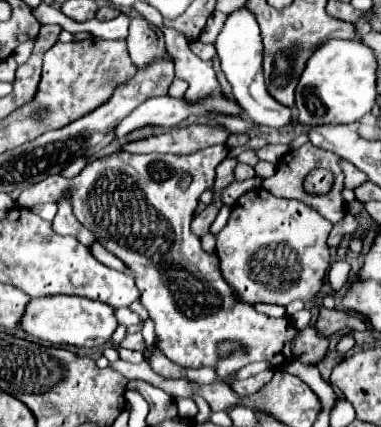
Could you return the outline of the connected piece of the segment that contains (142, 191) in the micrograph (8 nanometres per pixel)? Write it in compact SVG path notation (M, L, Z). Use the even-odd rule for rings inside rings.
M214 145L190 155L154 155L154 153L132 155L128 151L120 151L90 161L78 177L67 179L60 173L50 175L44 181L26 188L17 201L21 206L31 209L41 203L57 203L57 200L61 200L64 195L70 195L73 213L80 219L80 223L92 231L96 231L98 223L98 239L106 239L106 249L116 257L120 257L128 273L134 277L136 287L140 289L140 301L146 307L156 327L156 347L180 367L186 369L214 367L218 377L224 383L232 385L236 371L240 371L244 365L256 361L272 361L276 353L280 353L284 345L296 337L296 329L288 317L270 319L266 315L256 313L254 305L236 301L232 297L228 283L220 275L218 259L204 253L200 247L200 239L190 231L198 199L204 189L212 187L214 169L226 155L228 155L226 145ZM182 171L188 171L192 175L192 183L186 191L178 189L178 179ZM222 341L238 341L242 343L242 349L238 353L222 357L218 353L218 345Z

